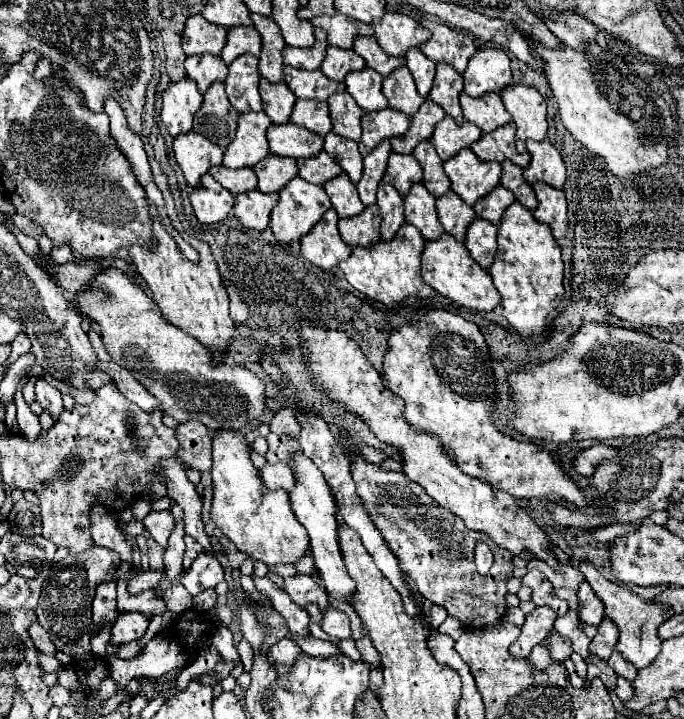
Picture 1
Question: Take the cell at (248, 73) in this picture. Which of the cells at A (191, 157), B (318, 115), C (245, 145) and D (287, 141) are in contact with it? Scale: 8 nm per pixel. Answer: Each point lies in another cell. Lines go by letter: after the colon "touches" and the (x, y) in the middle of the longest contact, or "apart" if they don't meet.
A: apart
B: apart
C: touches (251, 111)
D: apart

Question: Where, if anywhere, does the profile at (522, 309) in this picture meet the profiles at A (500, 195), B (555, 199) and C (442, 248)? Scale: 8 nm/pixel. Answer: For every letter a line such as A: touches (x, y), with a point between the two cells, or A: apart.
A: touches (503, 212)
B: touches (545, 224)
C: touches (494, 285)

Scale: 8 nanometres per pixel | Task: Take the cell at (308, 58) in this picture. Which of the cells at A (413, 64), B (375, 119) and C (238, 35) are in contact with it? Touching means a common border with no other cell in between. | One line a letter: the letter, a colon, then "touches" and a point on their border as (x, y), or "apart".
A: apart
B: apart
C: apart

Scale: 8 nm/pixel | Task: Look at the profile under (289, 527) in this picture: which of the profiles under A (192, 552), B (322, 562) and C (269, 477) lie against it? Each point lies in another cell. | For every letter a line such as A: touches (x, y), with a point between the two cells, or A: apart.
A: apart
B: touches (299, 521)
C: touches (266, 486)

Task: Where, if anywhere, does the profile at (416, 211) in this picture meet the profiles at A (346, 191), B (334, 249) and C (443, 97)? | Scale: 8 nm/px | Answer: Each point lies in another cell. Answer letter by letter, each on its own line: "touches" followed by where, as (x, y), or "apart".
A: apart
B: apart
C: apart

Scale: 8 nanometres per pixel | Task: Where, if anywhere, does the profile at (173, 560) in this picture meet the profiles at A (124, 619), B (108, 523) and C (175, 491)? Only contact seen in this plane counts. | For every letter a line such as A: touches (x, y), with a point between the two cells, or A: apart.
A: apart
B: apart
C: touches (184, 527)

